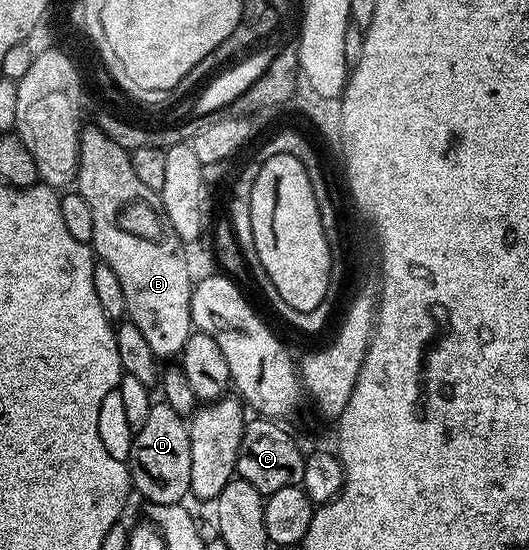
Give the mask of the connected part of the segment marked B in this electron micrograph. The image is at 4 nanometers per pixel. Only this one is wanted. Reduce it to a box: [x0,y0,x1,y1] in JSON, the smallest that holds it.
[75,126,195,362]

